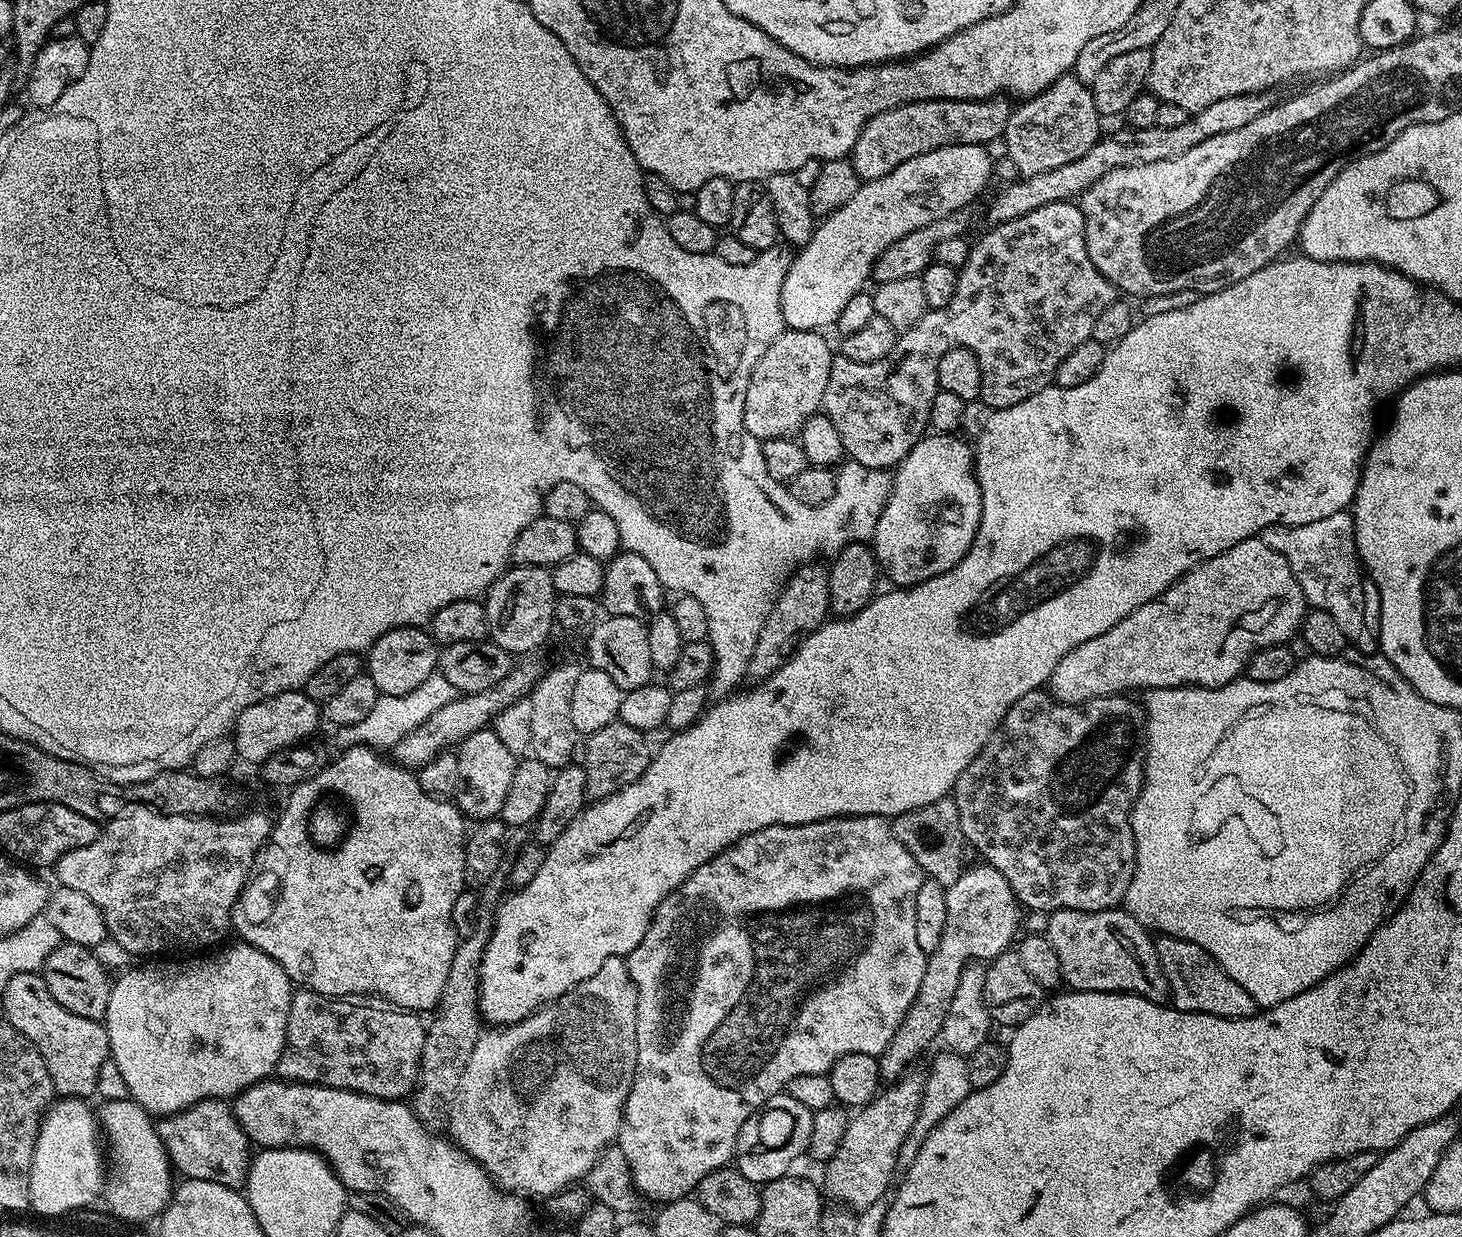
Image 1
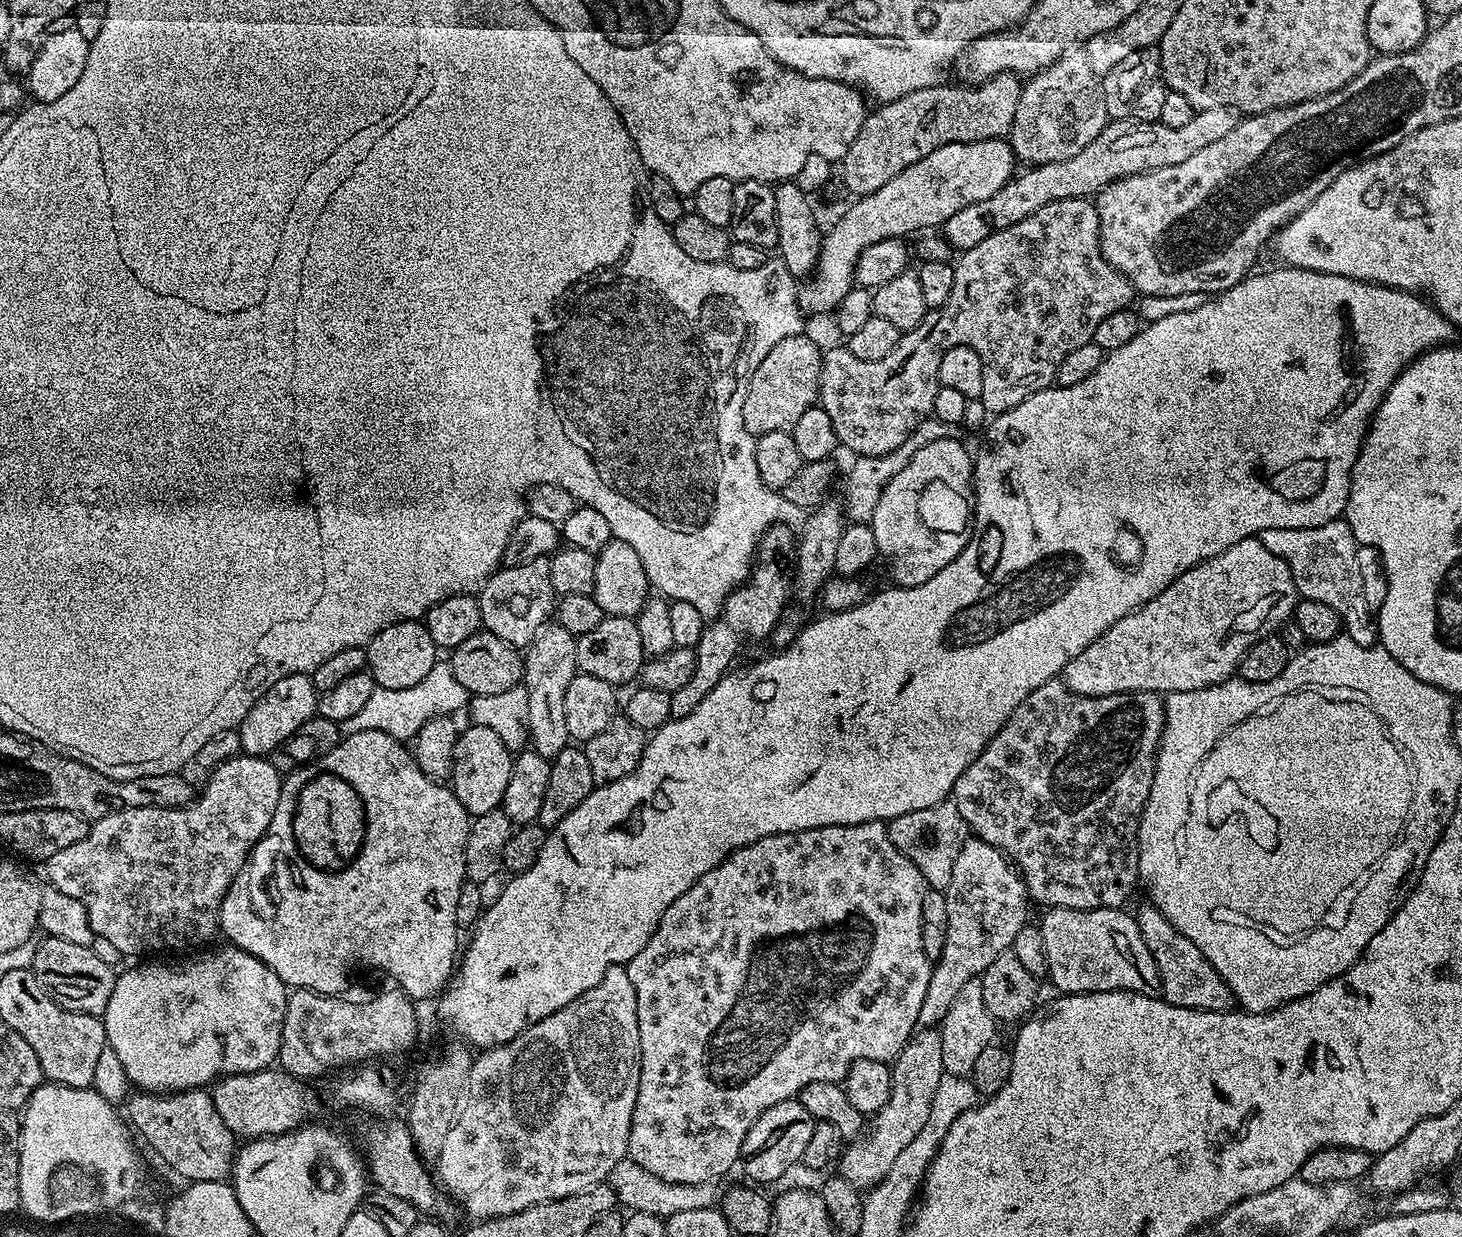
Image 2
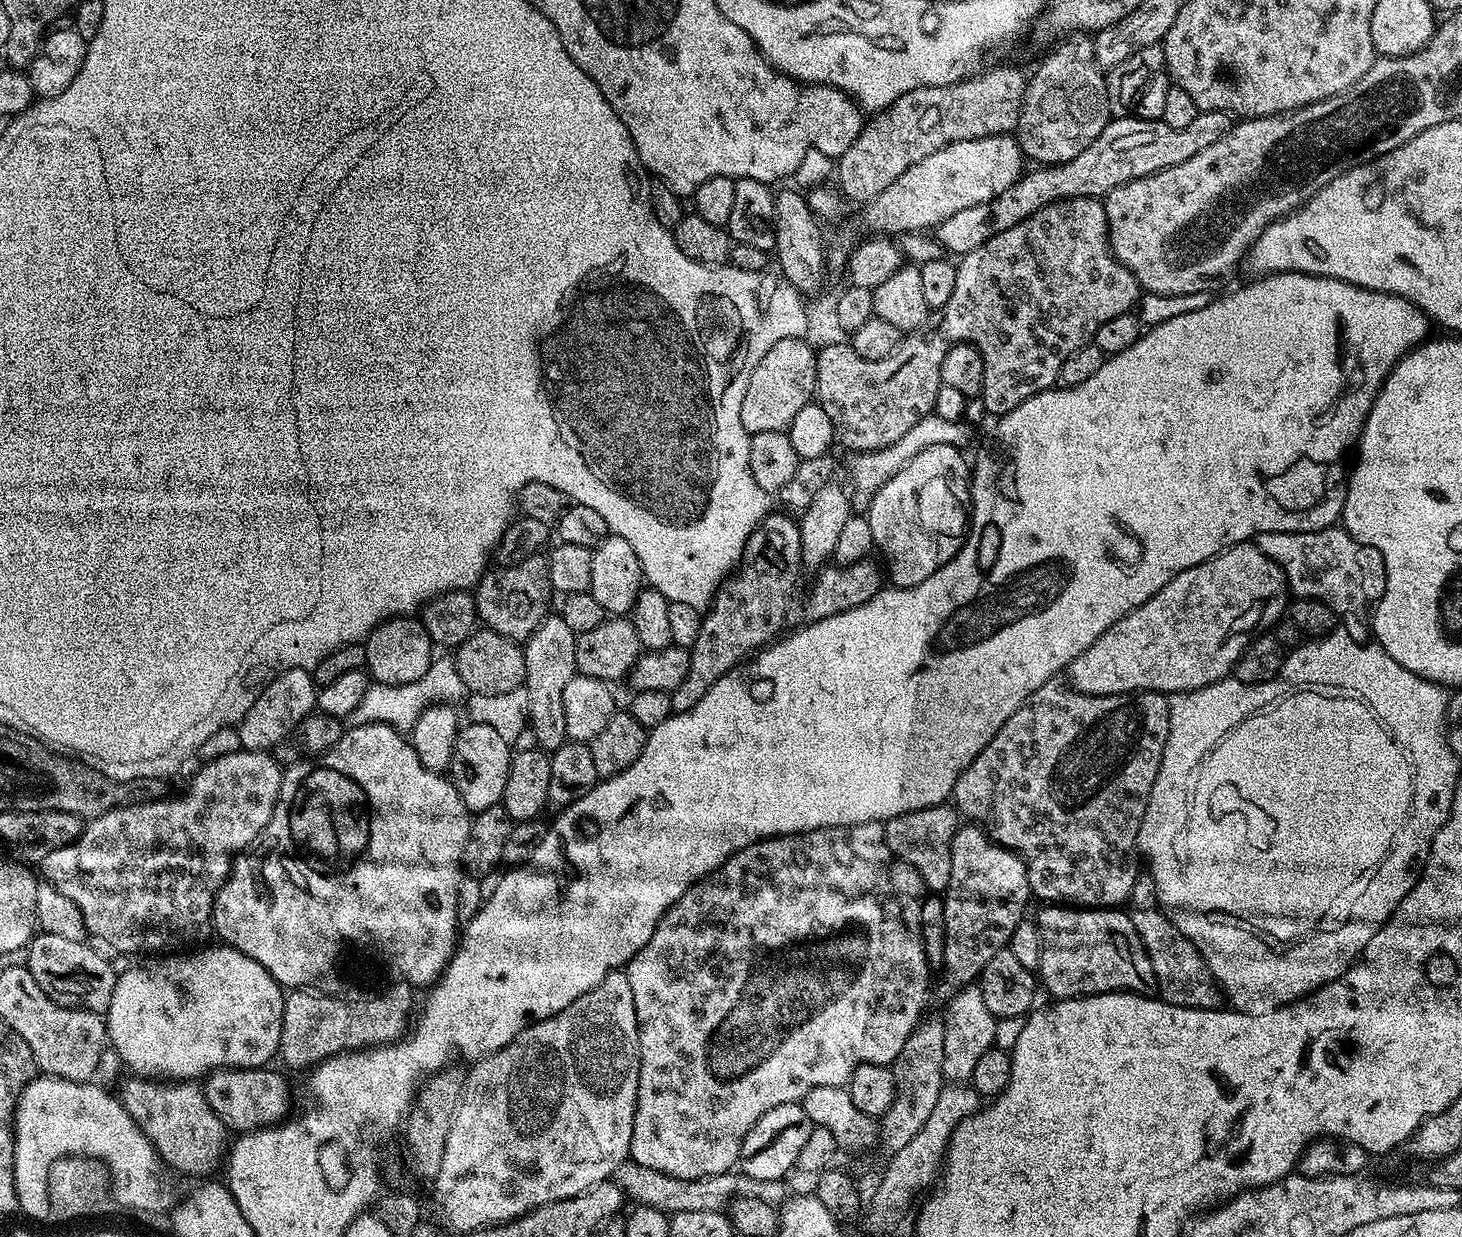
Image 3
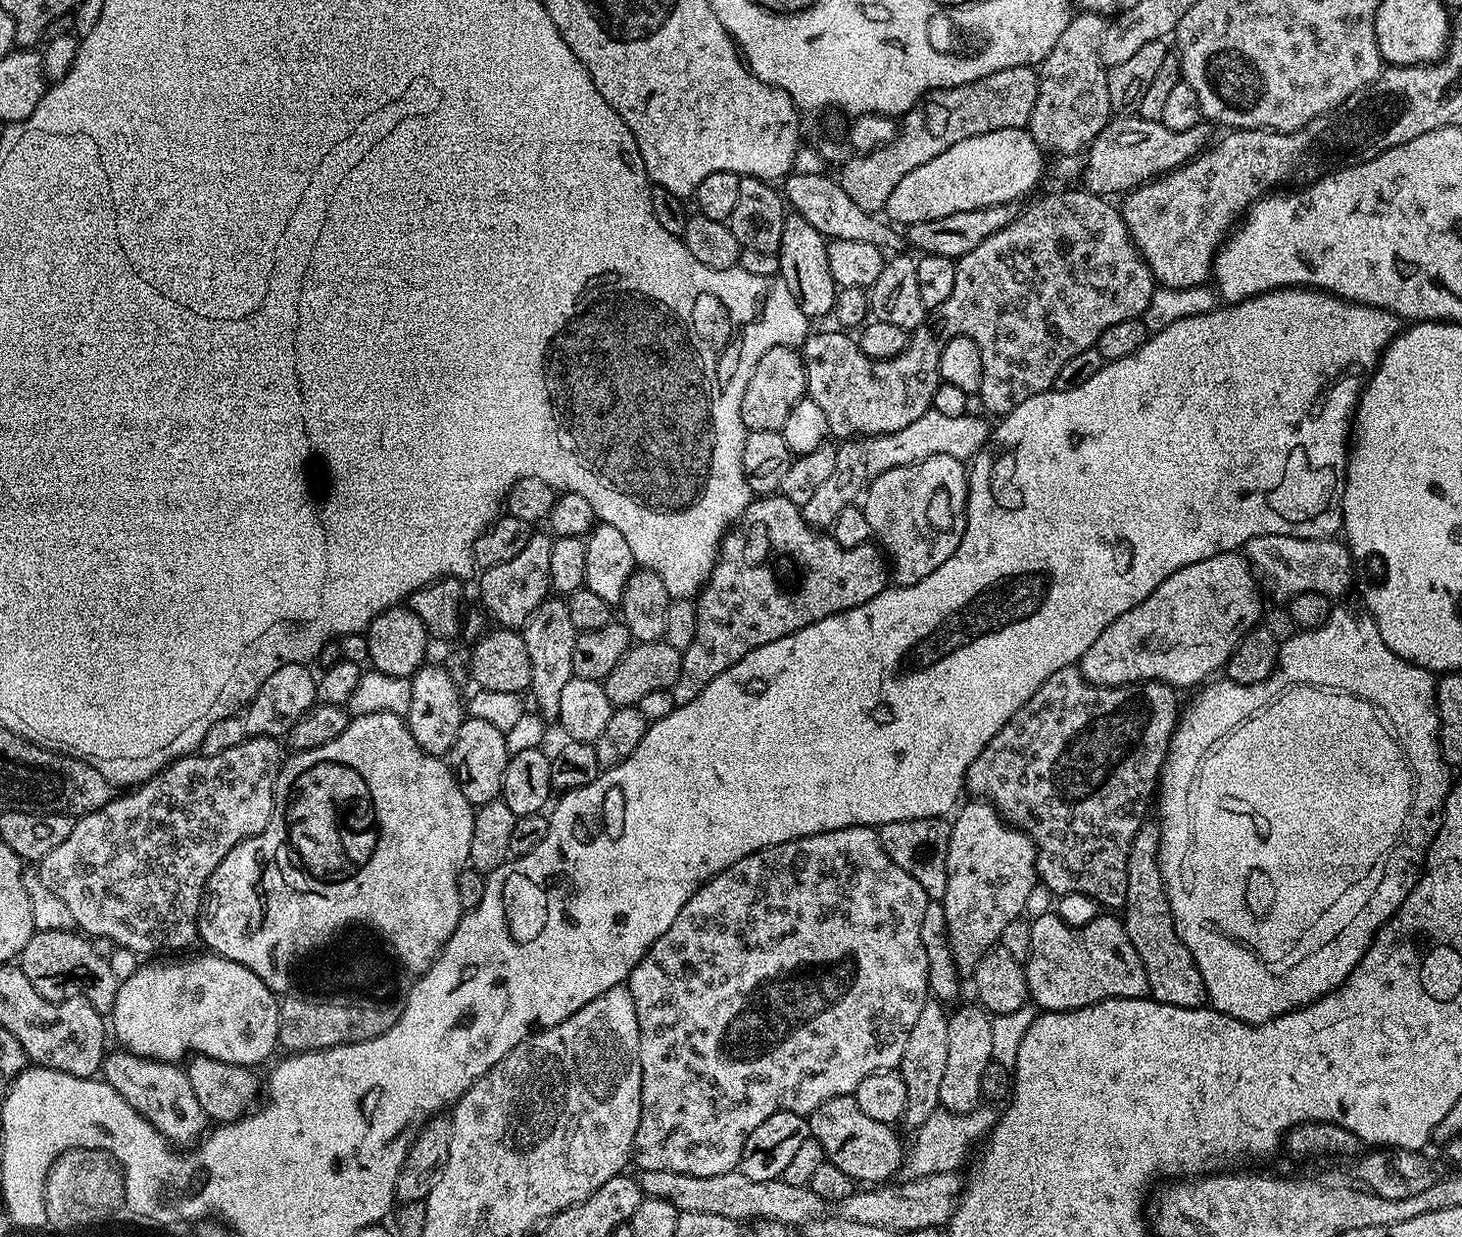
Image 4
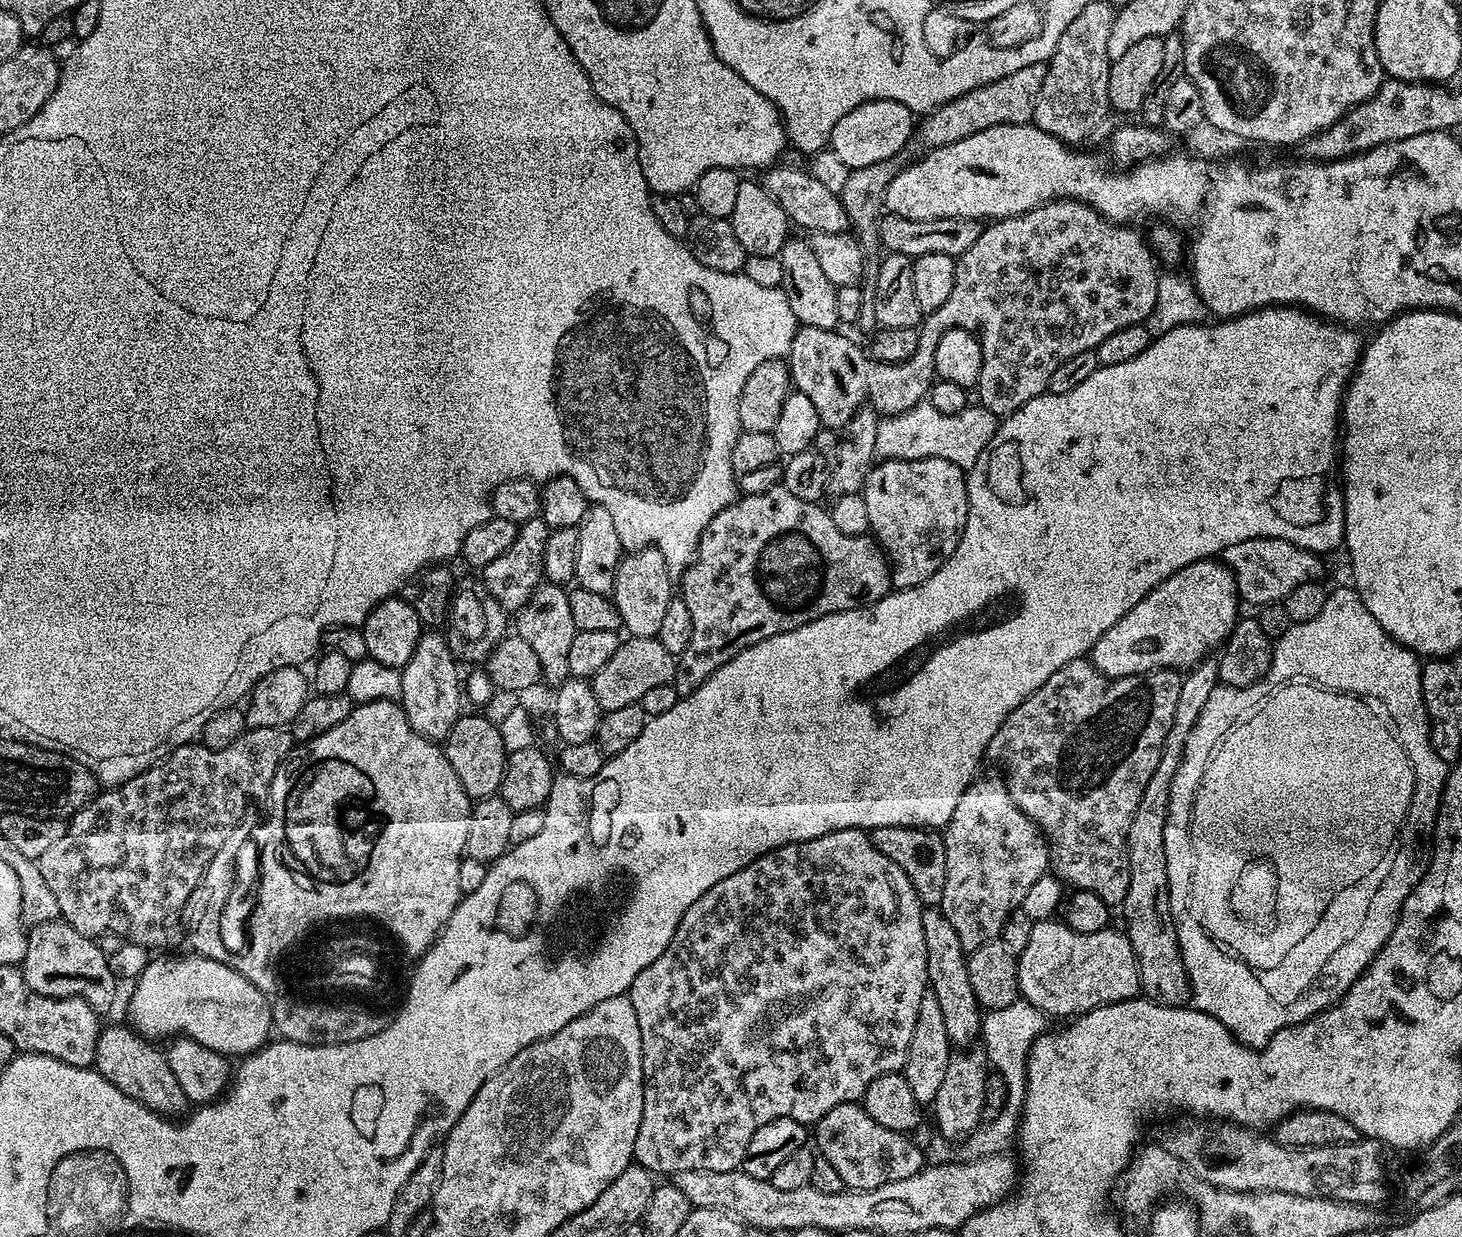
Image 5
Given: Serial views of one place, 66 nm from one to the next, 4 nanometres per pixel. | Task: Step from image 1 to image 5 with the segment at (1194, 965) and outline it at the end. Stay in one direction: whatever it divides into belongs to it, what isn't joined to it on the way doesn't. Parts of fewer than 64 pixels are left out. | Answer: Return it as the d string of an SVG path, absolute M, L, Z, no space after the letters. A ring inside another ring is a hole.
M1205 658L1196 667L1189 668L1183 673L1178 690L1178 703L1174 710L1174 722L1170 726L1170 734L1166 734L1162 758L1154 774L1150 774L1146 790L1142 790L1142 802L1138 802L1134 822L1130 822L1128 831L1130 886L1126 890L1126 898L1122 905L1125 924L1123 927L1136 955L1143 995L1154 1003L1161 1004L1163 1008L1183 1008L1192 998L1190 978L1182 962L1182 954L1176 941L1176 926L1172 922L1166 874L1166 822L1168 810L1174 804L1172 779L1175 778L1176 771L1178 776L1184 763L1184 747L1190 738L1190 730L1194 730L1198 714L1202 714L1210 694L1214 694L1219 684L1220 675L1216 658Z

